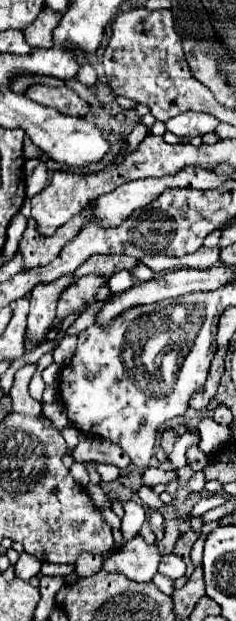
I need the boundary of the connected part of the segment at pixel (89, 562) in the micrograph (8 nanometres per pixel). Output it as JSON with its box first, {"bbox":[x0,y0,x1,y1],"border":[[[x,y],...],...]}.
{"bbox":[74,554,104,576],"border":[[[82,554],[74,562],[74,574],[78,576],[94,576],[102,570],[104,558],[100,554]]]}

